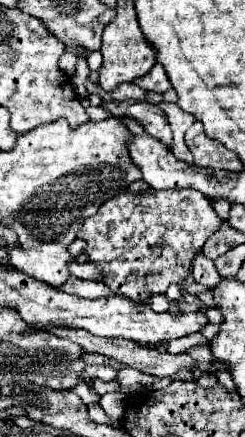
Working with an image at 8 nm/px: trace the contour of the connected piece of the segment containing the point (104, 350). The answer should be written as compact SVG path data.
M46 327L46 331L58 335L58 337L64 337L64 339L70 339L74 343L78 343L80 347L84 347L84 351L92 351L92 353L100 353L100 355L106 355L106 357L114 357L122 363L126 363L128 367L134 367L134 369L140 369L142 373L150 373L150 375L156 375L156 377L172 377L176 375L178 371L182 369L194 369L194 359L180 353L180 355L172 355L172 353L158 353L158 349L152 349L148 345L140 345L138 341L122 341L120 337L96 337L92 333L86 333L84 329L70 329L70 327Z

